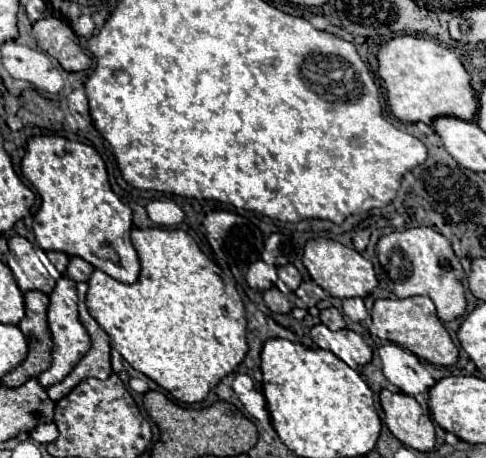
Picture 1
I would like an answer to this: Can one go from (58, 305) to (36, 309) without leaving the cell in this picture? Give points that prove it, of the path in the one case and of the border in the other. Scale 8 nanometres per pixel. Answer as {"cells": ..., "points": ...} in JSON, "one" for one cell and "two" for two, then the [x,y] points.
{"cells":"two","points":[[37,378],[43,371],[46,371],[51,366],[52,363],[53,338],[47,321],[47,309],[49,306],[48,294]]}

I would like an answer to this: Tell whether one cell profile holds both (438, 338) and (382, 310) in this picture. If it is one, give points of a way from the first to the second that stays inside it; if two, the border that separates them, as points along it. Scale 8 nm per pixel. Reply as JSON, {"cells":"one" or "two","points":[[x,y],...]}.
{"cells":"one","points":[[434,338],[430,329],[398,324]]}

